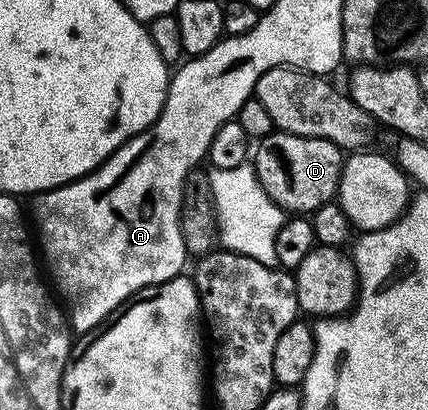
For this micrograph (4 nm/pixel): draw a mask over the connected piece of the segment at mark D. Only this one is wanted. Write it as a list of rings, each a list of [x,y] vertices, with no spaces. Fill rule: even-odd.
[[[272,131],[256,145],[251,163],[263,190],[289,214],[311,214],[338,195],[342,168],[346,162],[343,150],[323,138],[296,136],[290,132]]]

